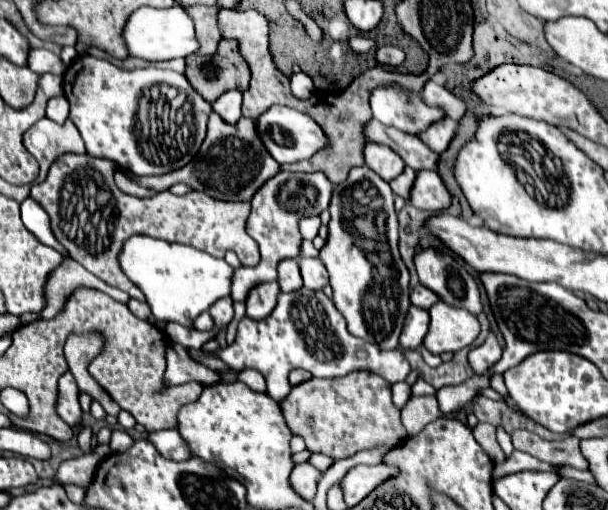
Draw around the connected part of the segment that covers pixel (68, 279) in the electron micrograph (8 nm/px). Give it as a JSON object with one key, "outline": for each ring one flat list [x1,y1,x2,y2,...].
{"outline":[[65,258,65,264,61,264,61,268,57,268,57,272,53,272,53,276,49,276,49,284,45,286,47,306,41,312,41,316,49,320,49,318,55,318,57,314,61,314,61,310,65,308,65,300,69,300,77,288,99,290,99,292,105,292,107,296,111,296,119,302,129,300,127,294,105,286,105,282,97,280,97,276,87,272,79,262]]}

